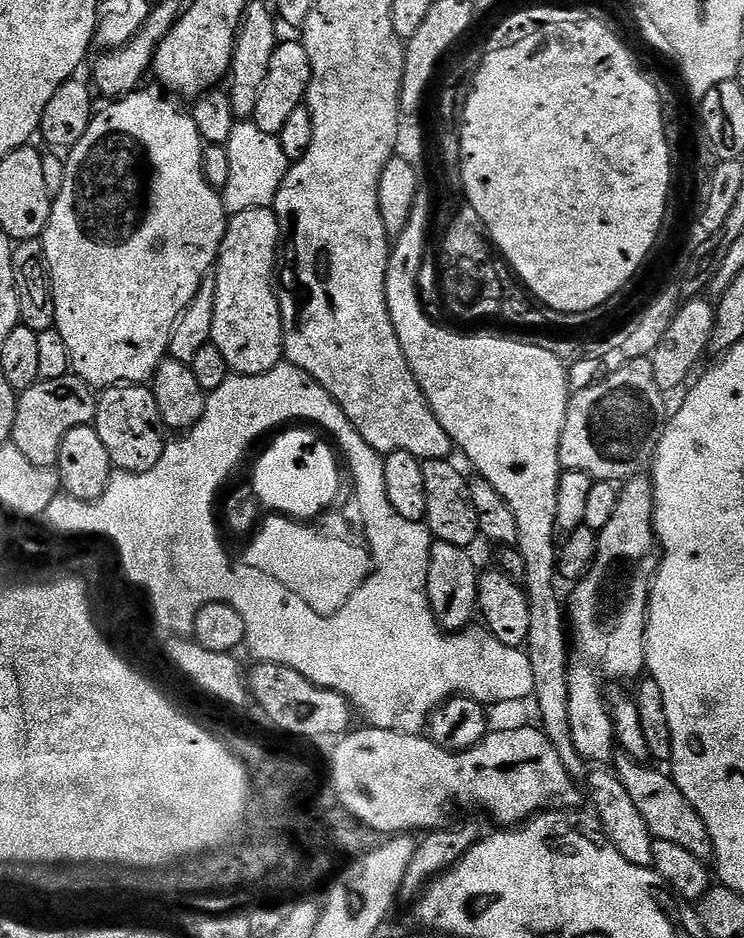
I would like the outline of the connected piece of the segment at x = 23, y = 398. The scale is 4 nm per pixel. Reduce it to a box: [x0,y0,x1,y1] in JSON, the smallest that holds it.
[11,374,97,467]

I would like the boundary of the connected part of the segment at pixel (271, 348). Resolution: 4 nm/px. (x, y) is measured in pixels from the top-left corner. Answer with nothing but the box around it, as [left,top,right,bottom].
[210,207,285,376]

